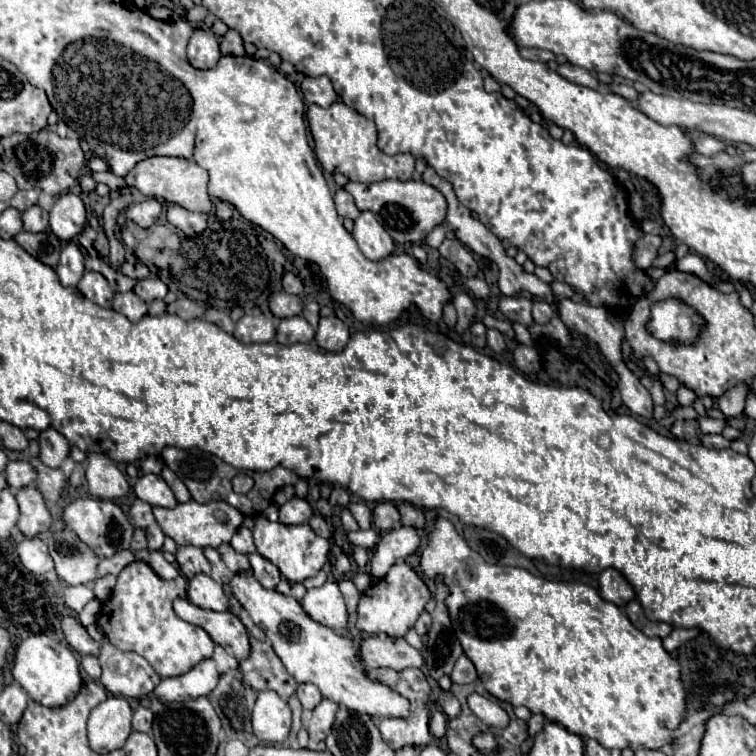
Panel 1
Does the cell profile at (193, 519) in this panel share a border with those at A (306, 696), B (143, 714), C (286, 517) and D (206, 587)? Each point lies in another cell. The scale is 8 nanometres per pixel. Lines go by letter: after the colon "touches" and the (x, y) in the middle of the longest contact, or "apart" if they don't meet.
A: apart
B: apart
C: apart
D: apart

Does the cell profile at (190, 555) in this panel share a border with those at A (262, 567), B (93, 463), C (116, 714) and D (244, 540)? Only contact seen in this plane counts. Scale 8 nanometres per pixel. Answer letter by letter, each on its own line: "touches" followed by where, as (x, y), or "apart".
A: apart
B: apart
C: apart
D: apart

